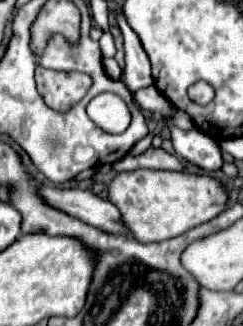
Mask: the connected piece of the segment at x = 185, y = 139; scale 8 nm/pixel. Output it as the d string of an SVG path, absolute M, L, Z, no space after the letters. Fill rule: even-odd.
M168 123L167 127L171 131L171 141L173 141L177 155L181 155L185 161L201 167L203 171L221 169L223 157L221 157L221 149L215 139L211 139L207 133L203 133L199 129L183 131L172 123Z

